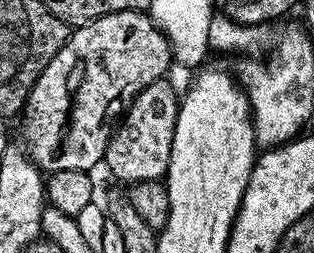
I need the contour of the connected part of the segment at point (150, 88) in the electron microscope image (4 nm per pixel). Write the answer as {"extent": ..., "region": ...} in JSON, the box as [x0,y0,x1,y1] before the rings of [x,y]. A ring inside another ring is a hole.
{"extent":[104,78,179,185],"region":[[[168,78],[155,81],[147,85],[139,94],[134,95],[133,102],[129,104],[123,118],[118,122],[113,135],[109,138],[109,144],[105,150],[104,166],[109,166],[109,171],[117,179],[122,179],[125,185],[146,183],[152,179],[161,181],[169,174],[169,162],[171,161],[171,141],[175,133],[175,121],[177,120],[177,108],[179,106],[179,91],[169,84]]]}

